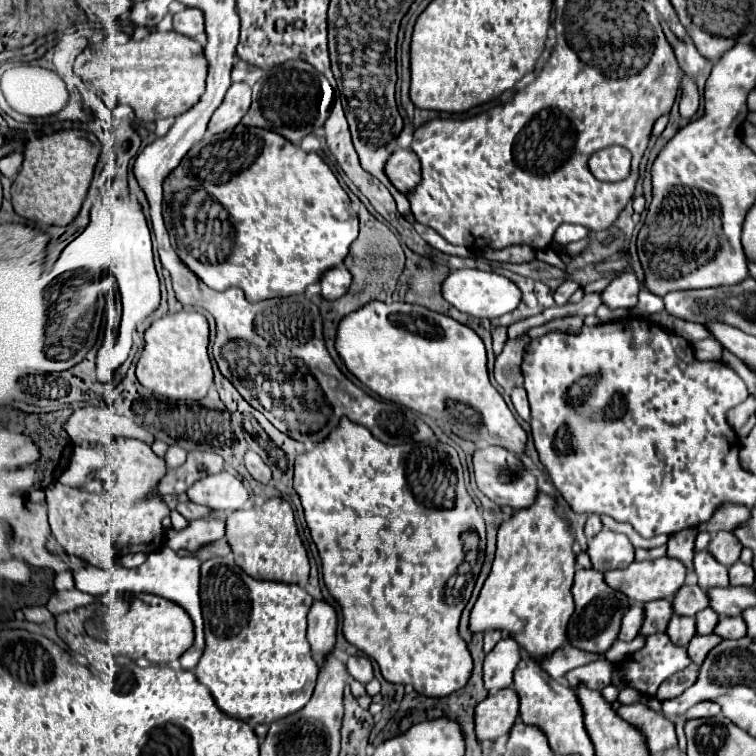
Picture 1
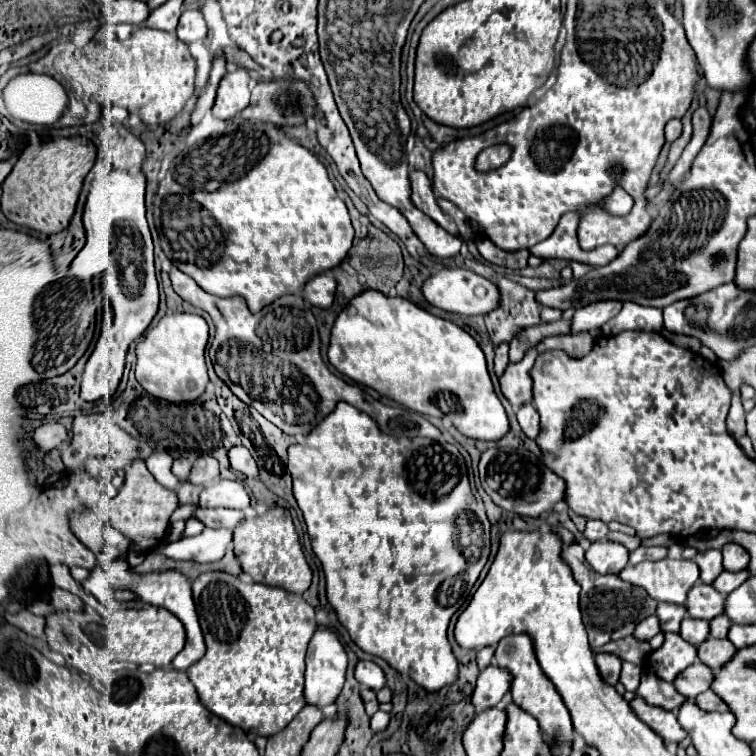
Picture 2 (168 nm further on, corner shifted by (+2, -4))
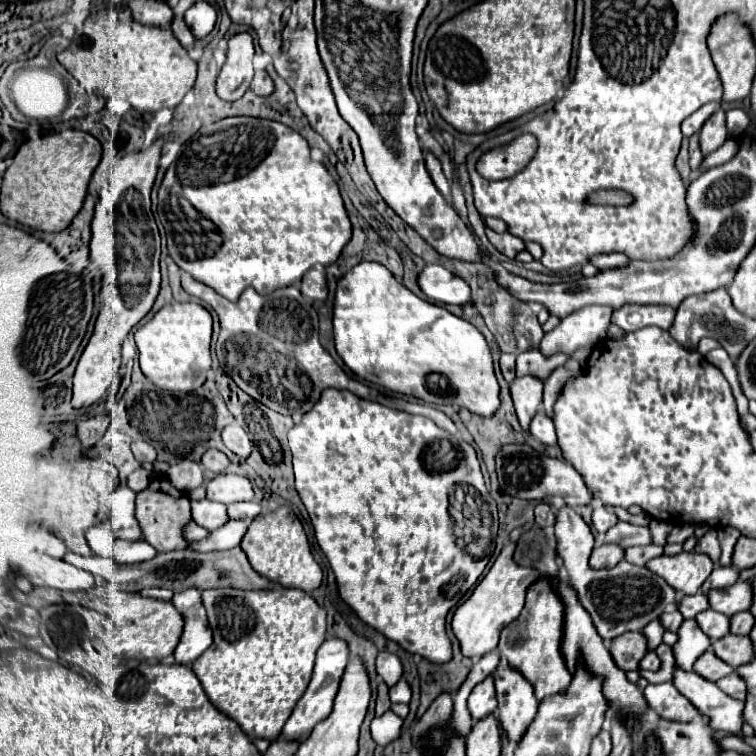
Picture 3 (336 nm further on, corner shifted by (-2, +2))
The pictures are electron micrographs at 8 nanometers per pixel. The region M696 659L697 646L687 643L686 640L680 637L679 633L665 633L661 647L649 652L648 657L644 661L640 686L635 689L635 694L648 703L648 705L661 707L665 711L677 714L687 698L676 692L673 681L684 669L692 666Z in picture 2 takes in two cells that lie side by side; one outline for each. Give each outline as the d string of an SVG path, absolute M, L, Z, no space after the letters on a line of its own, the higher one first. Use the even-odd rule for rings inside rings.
M665 633L661 647L649 652L642 669L665 682L673 682L697 659L697 646L687 643L679 633Z
M643 669L640 686L635 689L637 697L643 699L648 705L661 707L665 711L677 714L681 705L687 700L684 695L676 692L673 682L665 682L656 678L653 673Z

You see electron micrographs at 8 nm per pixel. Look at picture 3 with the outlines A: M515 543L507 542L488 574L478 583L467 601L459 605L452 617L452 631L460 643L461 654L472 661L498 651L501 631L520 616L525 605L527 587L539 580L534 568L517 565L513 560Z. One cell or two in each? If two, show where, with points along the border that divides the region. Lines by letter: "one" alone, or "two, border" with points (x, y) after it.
A: one

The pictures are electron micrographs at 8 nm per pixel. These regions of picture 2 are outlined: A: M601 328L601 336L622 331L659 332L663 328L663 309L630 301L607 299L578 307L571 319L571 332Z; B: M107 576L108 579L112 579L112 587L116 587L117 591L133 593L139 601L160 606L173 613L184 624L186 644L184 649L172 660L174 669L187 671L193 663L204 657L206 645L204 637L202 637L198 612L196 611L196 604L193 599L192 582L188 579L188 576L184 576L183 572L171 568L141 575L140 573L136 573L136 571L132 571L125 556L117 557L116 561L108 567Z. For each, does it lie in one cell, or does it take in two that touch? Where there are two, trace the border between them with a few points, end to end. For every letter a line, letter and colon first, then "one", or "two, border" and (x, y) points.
A: two, border (623, 302), (621, 308), (601, 328)
B: one

